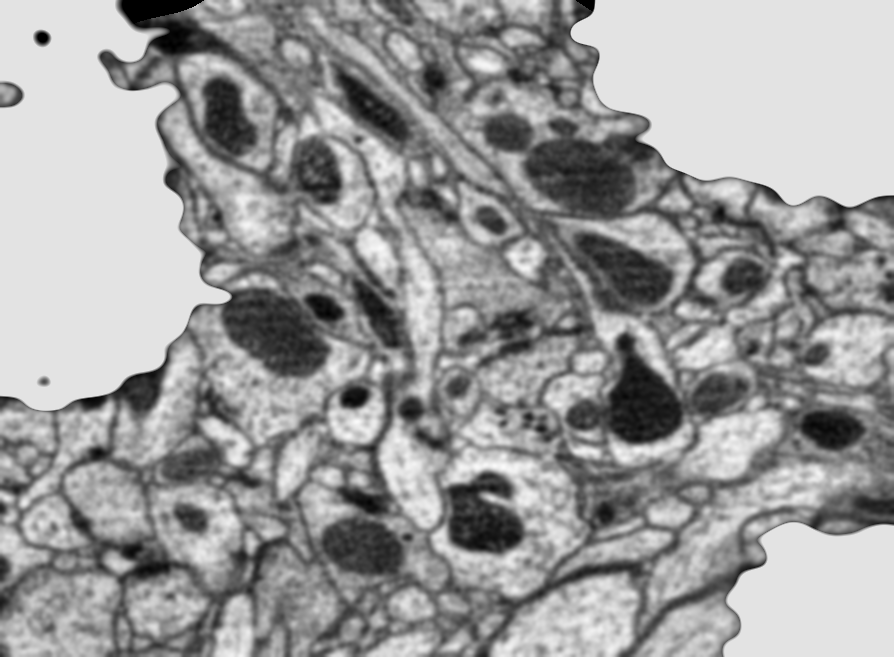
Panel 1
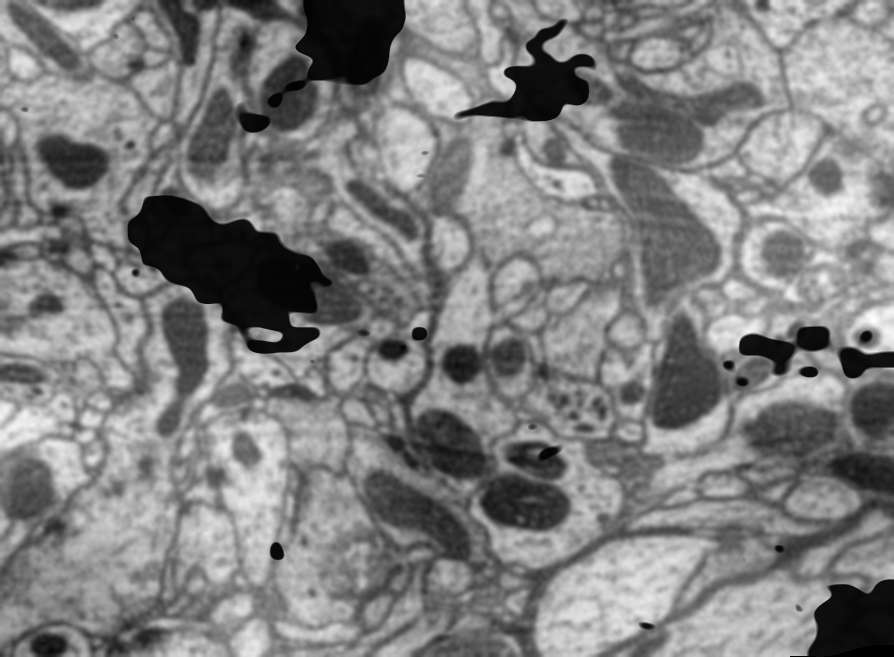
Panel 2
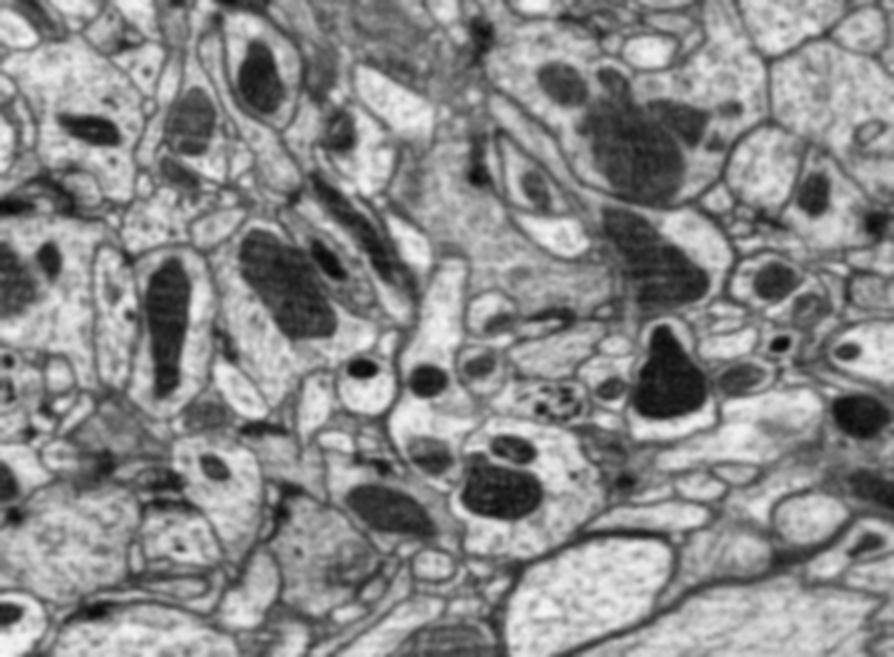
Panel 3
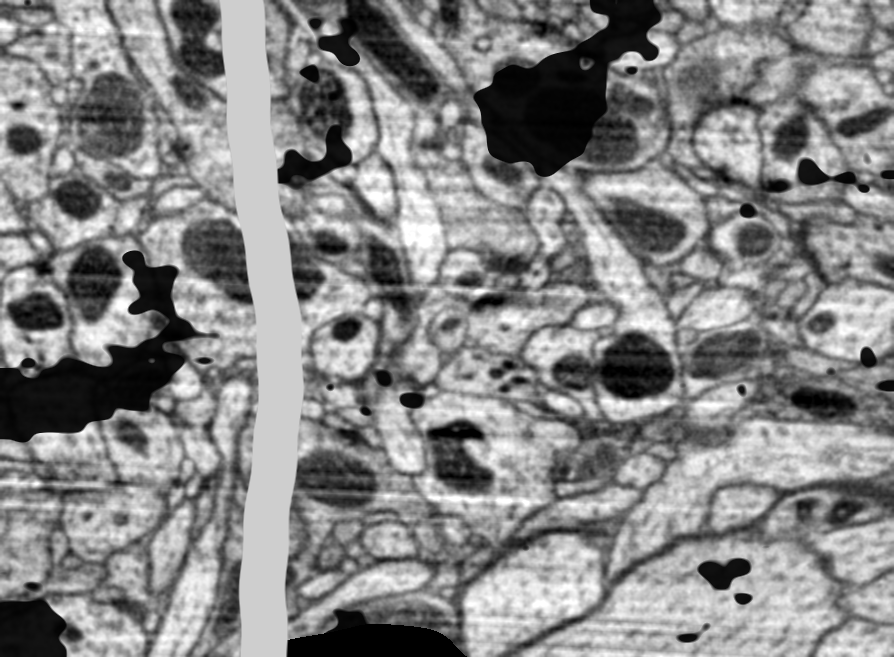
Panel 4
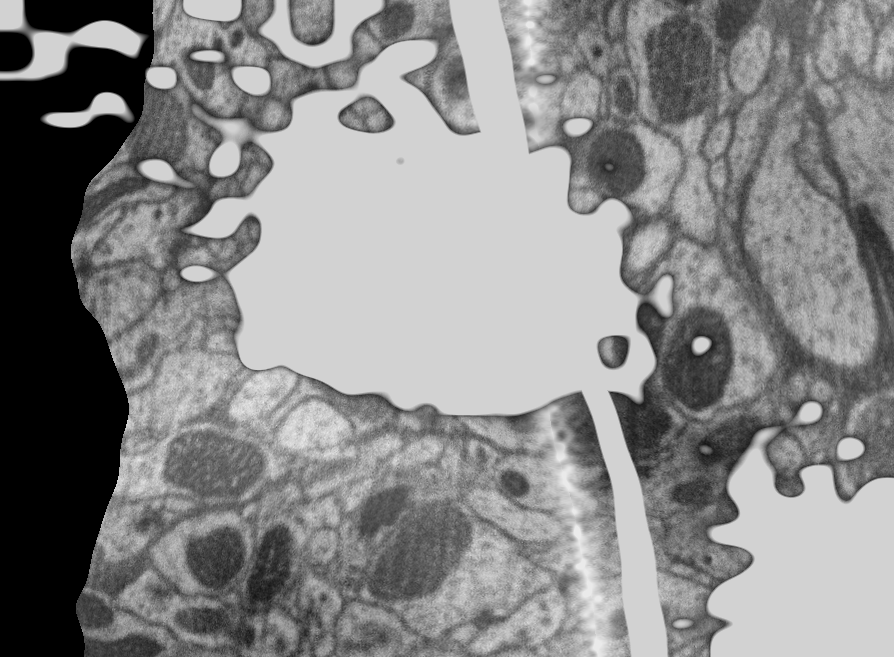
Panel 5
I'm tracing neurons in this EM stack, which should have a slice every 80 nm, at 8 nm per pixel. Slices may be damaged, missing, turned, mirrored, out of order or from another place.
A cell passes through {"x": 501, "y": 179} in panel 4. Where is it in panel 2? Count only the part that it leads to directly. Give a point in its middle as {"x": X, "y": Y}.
{"x": 550, "y": 148}

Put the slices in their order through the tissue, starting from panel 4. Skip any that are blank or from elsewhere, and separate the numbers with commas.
4, 1, 3, 2, 5

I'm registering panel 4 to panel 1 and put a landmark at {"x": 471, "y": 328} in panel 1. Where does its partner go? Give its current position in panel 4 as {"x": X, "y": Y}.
{"x": 467, "y": 273}

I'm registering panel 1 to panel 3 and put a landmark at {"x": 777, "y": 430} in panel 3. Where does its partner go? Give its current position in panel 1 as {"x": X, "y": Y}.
{"x": 747, "y": 450}

